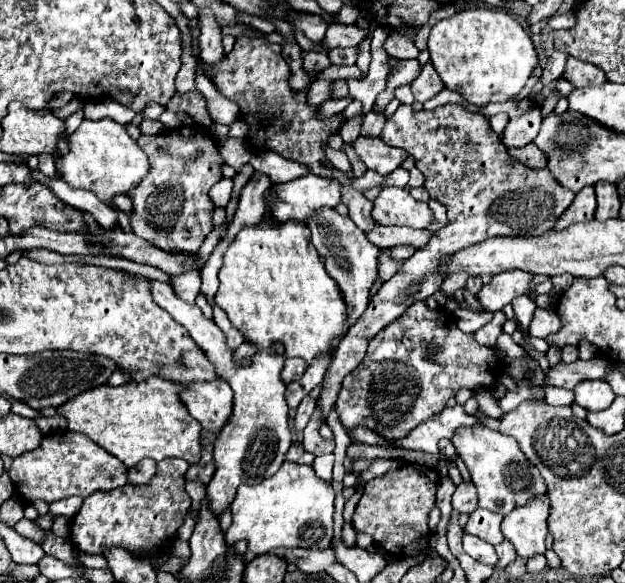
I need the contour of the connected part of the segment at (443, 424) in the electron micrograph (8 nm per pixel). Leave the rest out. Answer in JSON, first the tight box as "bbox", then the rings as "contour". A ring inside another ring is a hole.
{"bbox":[387,403,479,453],"contour":[[[457,403],[455,407],[445,407],[441,413],[423,421],[403,439],[395,439],[387,443],[401,447],[401,449],[419,449],[425,453],[439,453],[437,443],[441,437],[451,437],[453,429],[461,425],[477,425],[477,423],[479,421],[473,415],[467,415],[463,405]]]}

